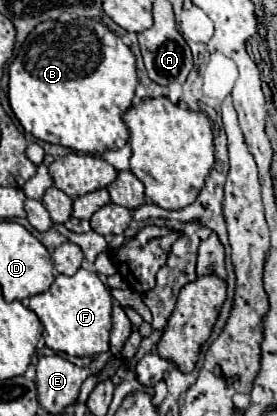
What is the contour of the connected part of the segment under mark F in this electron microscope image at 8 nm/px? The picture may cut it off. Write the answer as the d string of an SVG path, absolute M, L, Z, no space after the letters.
M79 269L75 275L57 275L49 291L31 297L31 309L41 319L45 331L45 345L53 351L61 351L77 357L95 357L109 351L111 331L111 291L97 273Z

